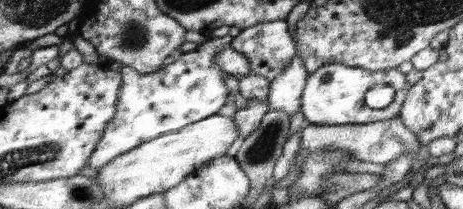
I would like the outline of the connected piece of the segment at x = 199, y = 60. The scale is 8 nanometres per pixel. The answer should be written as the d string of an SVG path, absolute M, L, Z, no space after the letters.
M231 35L208 37L200 46L186 49L176 60L155 73L142 74L128 66L119 66L123 86L119 90L118 110L104 130L103 141L88 160L88 167L102 169L144 142L218 115L228 101L230 91L226 87L228 74L216 62L215 55L229 48L232 40Z

